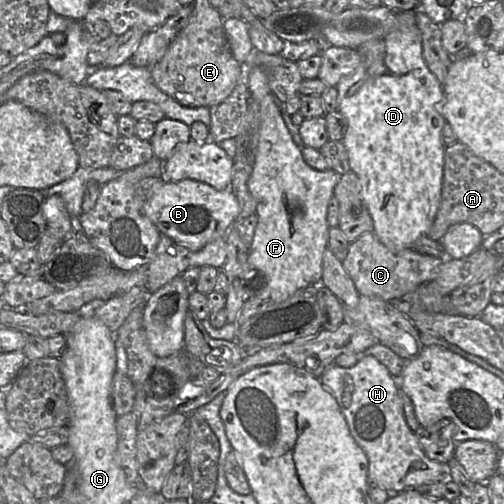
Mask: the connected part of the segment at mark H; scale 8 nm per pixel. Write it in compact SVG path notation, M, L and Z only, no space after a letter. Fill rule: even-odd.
M362 354L351 367L331 363L322 373L320 381L336 399L351 435L367 455L369 482L376 483L387 492L402 492L422 484L445 482L448 479L447 465L429 459L420 447L415 432L407 425L397 379L374 356Z

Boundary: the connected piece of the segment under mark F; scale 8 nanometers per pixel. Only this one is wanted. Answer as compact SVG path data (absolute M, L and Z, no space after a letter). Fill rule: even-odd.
M253 67L248 73L248 89L250 93L250 98L253 102L258 104L258 114L259 114L259 140L257 146L257 153L253 171L248 179L248 189L253 198L256 201L255 214L258 217L258 222L255 228L254 236L251 245L249 246L248 264L251 268L254 268L259 275L262 288L256 290L257 296L262 298L268 298L274 303L280 303L292 295L294 295L298 290L306 288L308 286L318 286L321 282L322 272L323 272L323 253L328 245L328 232L330 226L327 223L327 209L331 198L333 197L333 191L337 183L339 182L341 175L332 169L319 171L310 167L303 158L302 150L293 141L293 138L284 123L282 110L280 107L280 102L277 97L273 94L270 89L269 81L266 73L260 67Z

